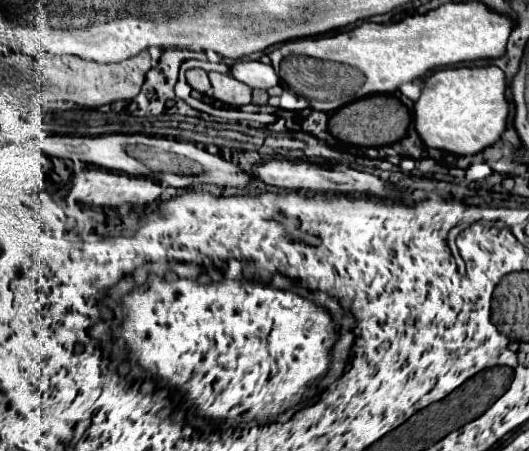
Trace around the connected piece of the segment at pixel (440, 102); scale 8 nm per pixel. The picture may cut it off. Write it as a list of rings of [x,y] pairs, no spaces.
[[[447,67],[441,71],[435,71],[429,75],[423,83],[421,97],[415,101],[415,131],[423,139],[427,147],[441,149],[456,156],[475,155],[483,151],[485,147],[499,141],[499,137],[505,131],[509,105],[505,99],[505,75],[499,71],[499,67]]]

